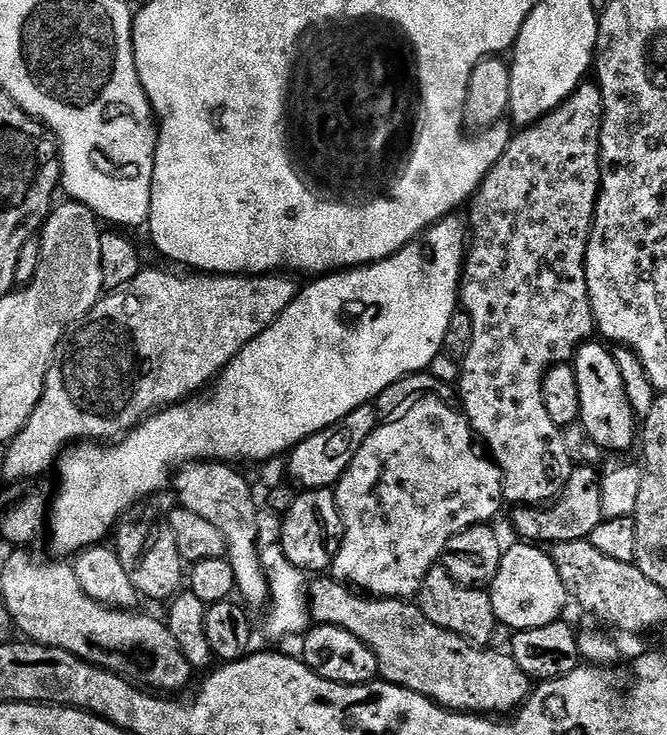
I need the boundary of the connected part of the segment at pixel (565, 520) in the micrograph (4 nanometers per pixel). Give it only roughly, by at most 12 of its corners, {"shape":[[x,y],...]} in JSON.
{"shape":[[573,467],[547,506],[516,506],[512,524],[528,542],[591,537],[605,519],[601,473]]}

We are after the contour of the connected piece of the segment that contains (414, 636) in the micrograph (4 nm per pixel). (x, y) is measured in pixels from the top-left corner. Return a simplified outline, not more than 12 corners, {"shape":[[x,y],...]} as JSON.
{"shape":[[313,579],[311,619],[350,630],[379,679],[452,712],[511,714],[533,681],[415,603]]}

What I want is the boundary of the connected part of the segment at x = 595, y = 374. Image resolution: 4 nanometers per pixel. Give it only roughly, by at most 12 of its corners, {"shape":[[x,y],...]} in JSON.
{"shape":[[576,349],[578,423],[624,452],[638,436],[612,353]]}

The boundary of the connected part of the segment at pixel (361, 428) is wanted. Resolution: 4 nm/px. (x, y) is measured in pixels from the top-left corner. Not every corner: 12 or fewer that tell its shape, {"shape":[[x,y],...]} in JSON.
{"shape":[[363,404],[286,460],[304,490],[331,489],[377,426]]}

